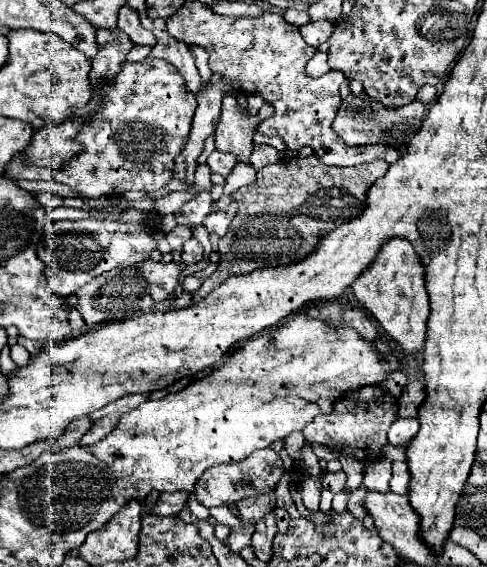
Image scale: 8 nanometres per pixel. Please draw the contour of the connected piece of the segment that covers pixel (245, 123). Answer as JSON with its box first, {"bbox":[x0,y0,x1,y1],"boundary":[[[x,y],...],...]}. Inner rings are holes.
{"bbox":[216,94,260,162],"boundary":[[[234,94],[222,98],[222,118],[216,126],[216,150],[234,154],[238,162],[248,162],[252,152],[252,136],[260,120],[256,116],[242,114]]]}

